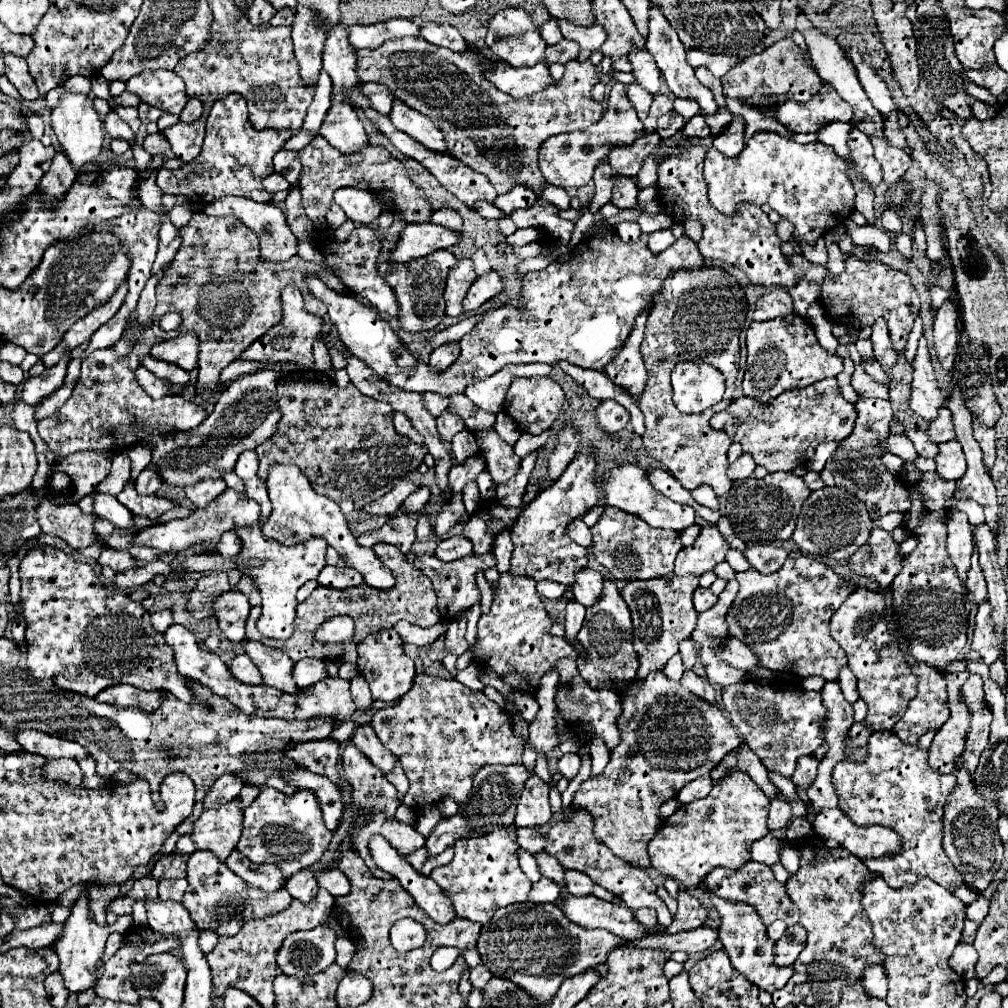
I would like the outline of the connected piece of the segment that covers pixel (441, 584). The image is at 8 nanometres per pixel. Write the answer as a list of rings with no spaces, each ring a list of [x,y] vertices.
[[[485,554],[485,556],[465,556],[465,558],[459,558],[459,560],[453,560],[453,562],[441,562],[437,556],[417,556],[415,558],[415,568],[419,568],[425,576],[431,578],[433,582],[433,588],[437,592],[437,608],[441,612],[441,618],[445,622],[451,622],[455,620],[455,616],[459,616],[459,612],[465,612],[469,610],[471,606],[479,604],[481,602],[481,592],[477,588],[477,572],[485,572],[487,568],[495,568],[497,566],[497,560],[493,554]]]

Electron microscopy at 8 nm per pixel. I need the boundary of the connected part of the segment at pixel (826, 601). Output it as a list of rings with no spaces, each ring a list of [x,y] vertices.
[[[793,550],[779,572],[765,576],[749,568],[747,572],[737,574],[737,582],[739,582],[739,594],[727,612],[727,624],[731,636],[749,644],[751,650],[759,654],[761,664],[773,672],[793,670],[793,674],[801,678],[815,676],[815,674],[823,676],[825,680],[839,678],[839,670],[847,664],[847,656],[843,648],[831,638],[829,620],[835,614],[835,610],[857,590],[857,586],[847,576],[837,574],[831,566],[827,566],[819,558]]]

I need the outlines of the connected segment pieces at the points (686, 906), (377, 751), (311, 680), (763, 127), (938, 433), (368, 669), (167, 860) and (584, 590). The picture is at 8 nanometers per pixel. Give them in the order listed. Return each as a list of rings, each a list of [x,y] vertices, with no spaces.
[[[691,896],[691,902],[679,900],[679,910],[675,914],[675,920],[667,930],[671,934],[685,932],[685,930],[695,930],[695,928],[703,926],[705,920],[707,920],[707,908],[695,896]]]
[[[361,722],[357,728],[355,728],[355,734],[353,734],[353,744],[375,764],[379,766],[383,772],[389,772],[397,758],[379,742],[379,738],[375,736],[373,728],[369,722]]]
[[[305,658],[299,660],[293,668],[293,678],[301,688],[307,688],[311,684],[317,684],[317,680],[327,678],[327,666],[325,660],[317,660],[317,658]]]
[[[725,96],[725,101],[728,109],[734,116],[741,116],[746,122],[745,127],[745,141],[748,141],[755,132],[758,131],[770,131],[781,134],[785,138],[791,138],[793,132],[783,128],[783,125],[780,124],[774,118],[764,118],[764,114],[757,110],[757,108],[740,103],[738,100],[730,99]]]
[[[941,408],[939,410],[939,418],[929,424],[927,434],[929,434],[929,438],[935,444],[949,442],[949,440],[955,438],[955,428],[953,428],[953,420],[951,420],[951,412],[947,408]]]
[[[393,628],[369,634],[363,642],[359,642],[357,652],[359,652],[359,660],[357,660],[359,670],[369,682],[371,694],[375,700],[393,704],[411,688],[413,678],[415,678],[415,664],[409,656],[403,656],[403,642]]]
[[[169,854],[169,856],[163,856],[163,858],[155,864],[151,876],[153,876],[155,880],[185,878],[185,876],[187,876],[187,870],[185,870],[185,868],[187,868],[187,860],[189,860],[187,854]]]
[[[581,570],[577,572],[575,576],[575,584],[571,586],[573,594],[575,594],[575,600],[579,604],[583,604],[585,608],[591,608],[593,604],[599,602],[601,598],[601,588],[603,588],[603,576],[595,570]]]

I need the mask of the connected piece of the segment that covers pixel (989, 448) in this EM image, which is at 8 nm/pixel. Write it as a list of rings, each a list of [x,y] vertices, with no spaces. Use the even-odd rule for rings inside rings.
[[[973,416],[973,432],[975,432],[975,440],[979,442],[979,446],[983,450],[983,462],[987,468],[991,468],[995,462],[995,430],[983,428],[979,424],[979,420]]]

